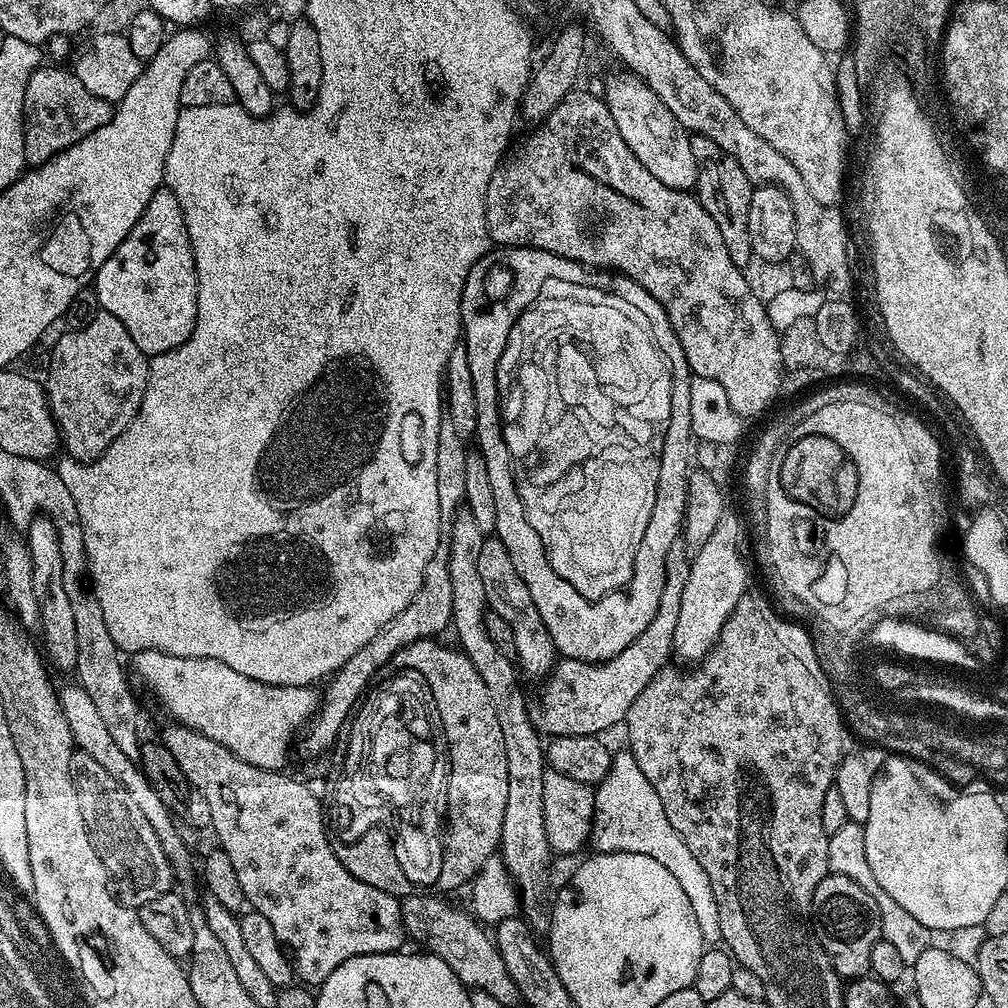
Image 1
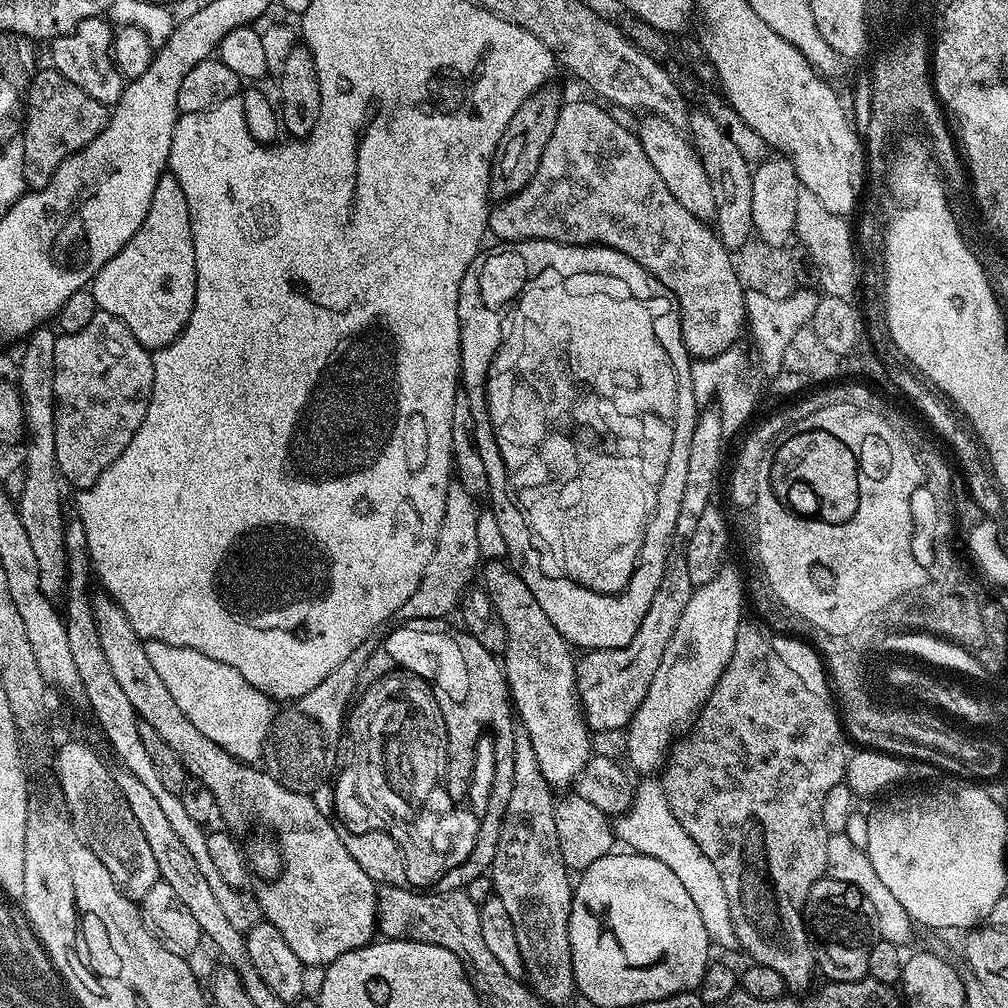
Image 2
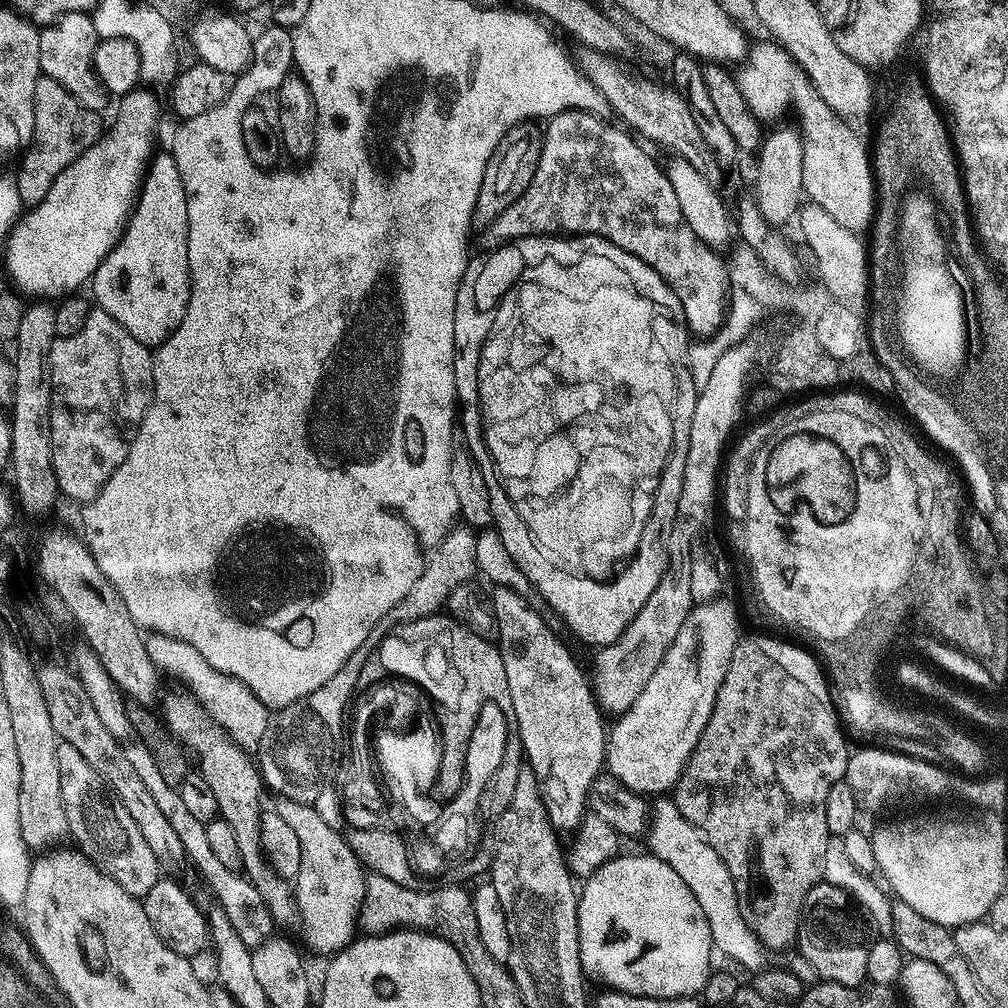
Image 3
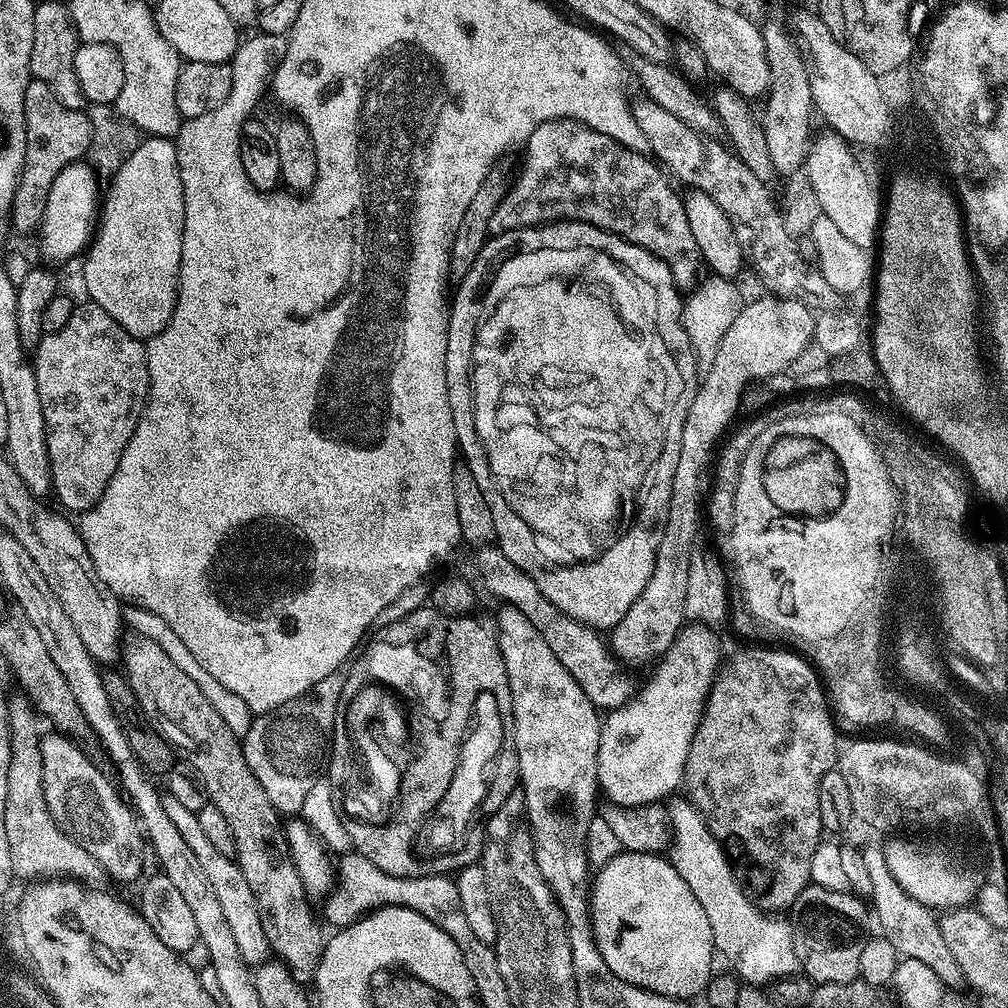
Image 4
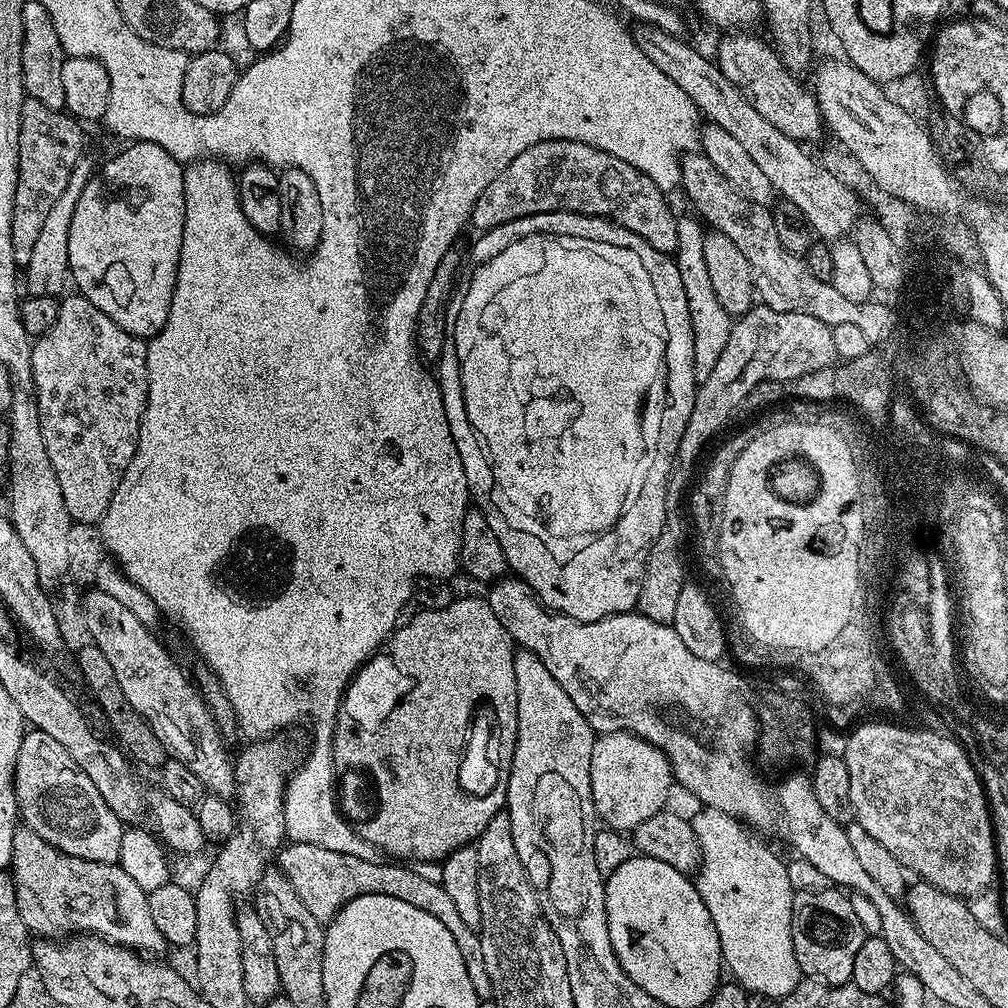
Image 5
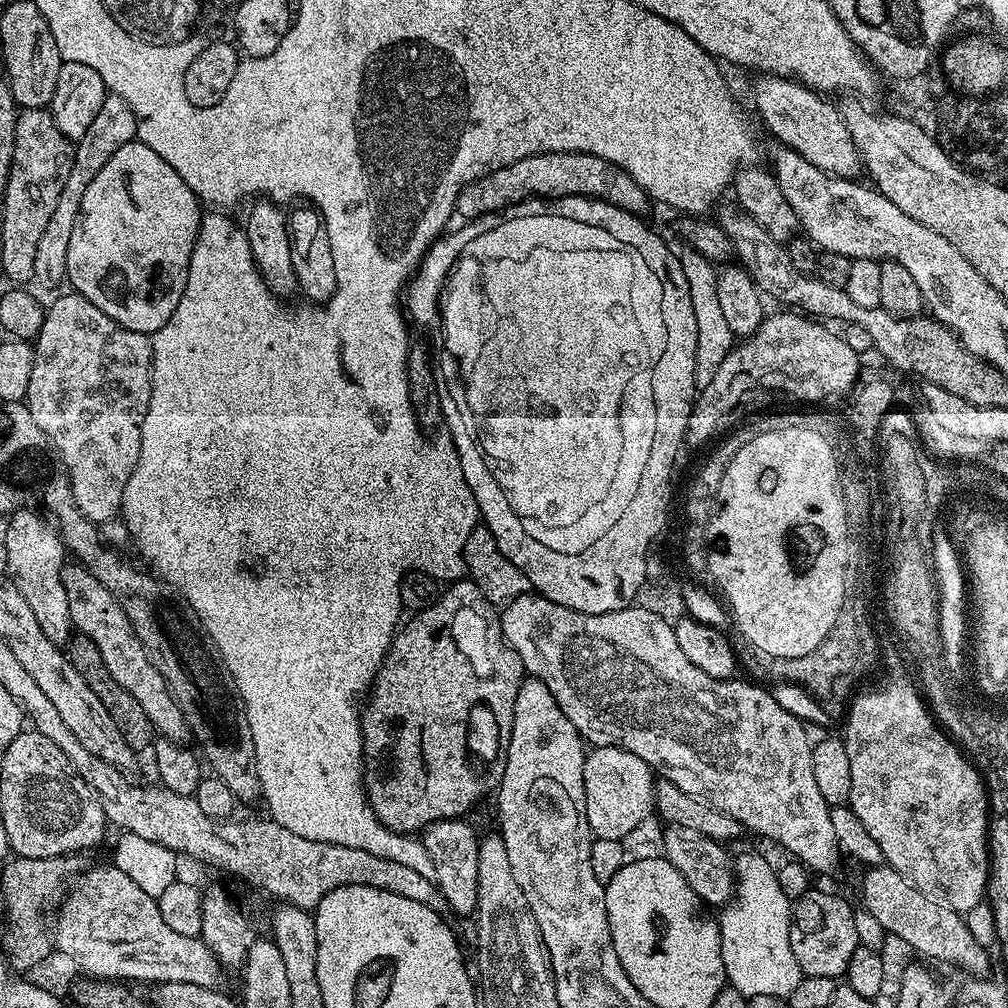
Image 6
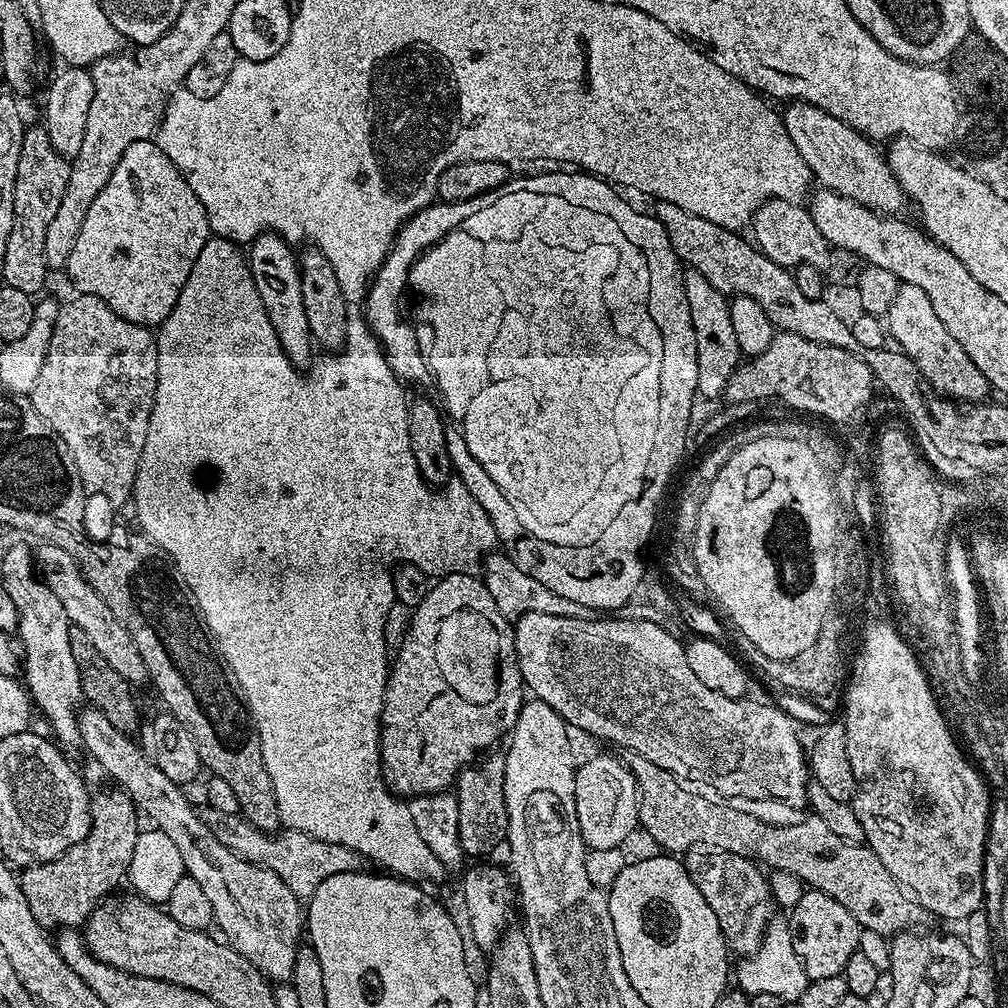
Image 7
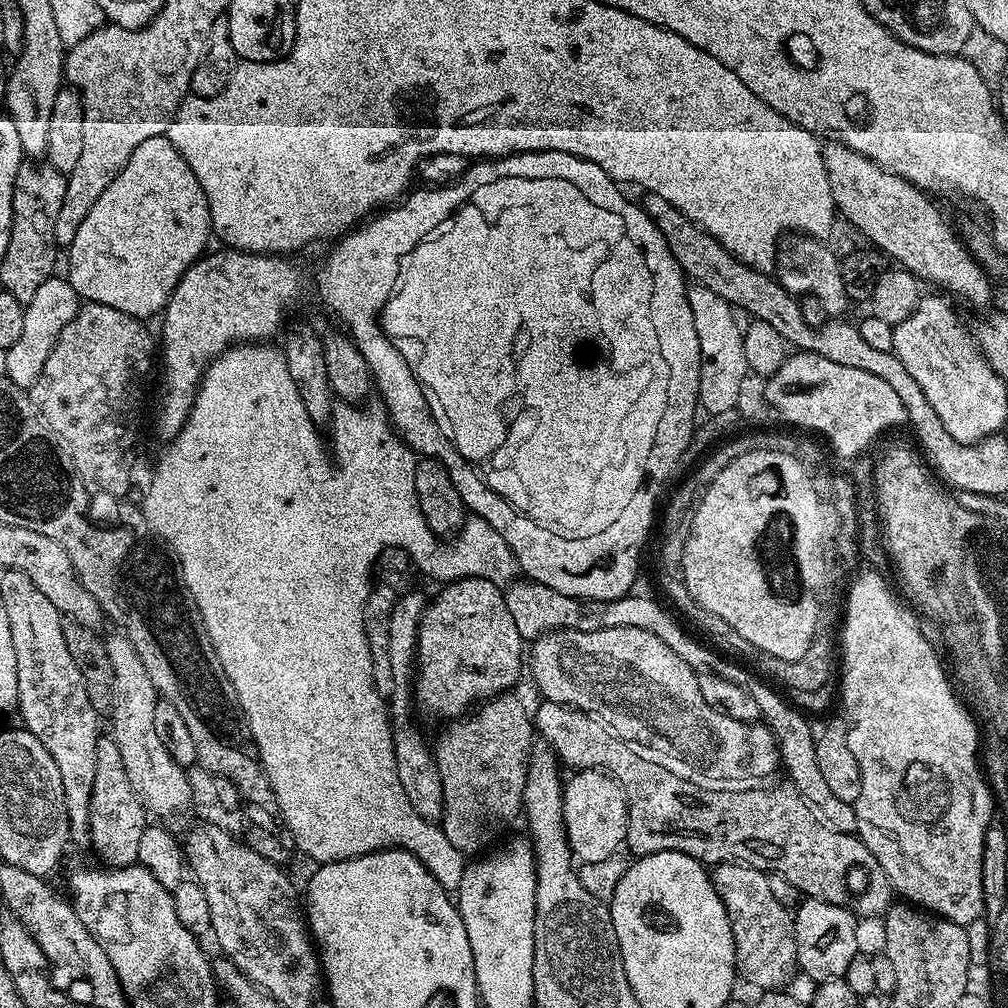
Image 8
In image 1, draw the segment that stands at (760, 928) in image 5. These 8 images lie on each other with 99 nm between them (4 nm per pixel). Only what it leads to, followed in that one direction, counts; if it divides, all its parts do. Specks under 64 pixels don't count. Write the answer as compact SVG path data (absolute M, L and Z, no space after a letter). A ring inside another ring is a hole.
M630 750L623 751L617 751L613 755L612 765L606 778L602 783L595 785L592 798L594 818L592 819L592 835L590 837L591 847L596 847L593 849L597 853L646 854L650 858L662 862L662 866L666 866L666 870L670 870L670 874L674 874L674 878L678 878L682 890L686 890L686 894L698 914L698 926L702 930L705 945L719 945L722 941L722 926L718 918L718 902L714 898L710 878L706 874L706 870L702 870L702 866L698 866L698 858L694 858L694 854L690 854L690 846L686 846L686 842L680 837L678 830L674 830L674 826L670 826L670 818L666 818L666 810L662 810L662 801L658 798L658 794L654 794L654 786L650 786L650 782L646 782L646 774L642 774L638 762L634 762L634 754Z

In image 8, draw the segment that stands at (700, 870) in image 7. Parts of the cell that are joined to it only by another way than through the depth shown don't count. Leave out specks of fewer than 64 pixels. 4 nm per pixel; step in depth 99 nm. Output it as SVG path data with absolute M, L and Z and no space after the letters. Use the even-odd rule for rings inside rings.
M725 862L715 865L710 875L714 890L718 890L718 898L722 898L722 906L726 906L726 914L730 918L739 979L759 990L783 989L798 972L793 913L774 898L768 876L759 868Z

